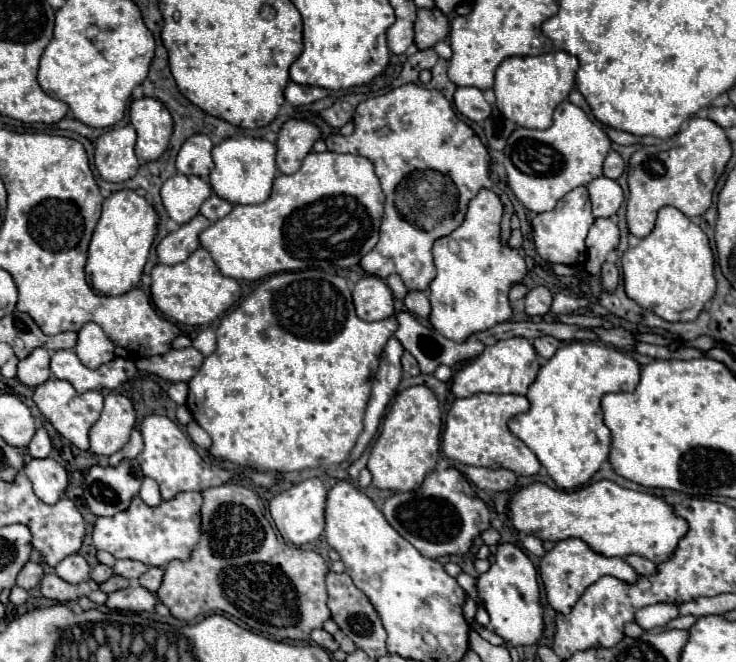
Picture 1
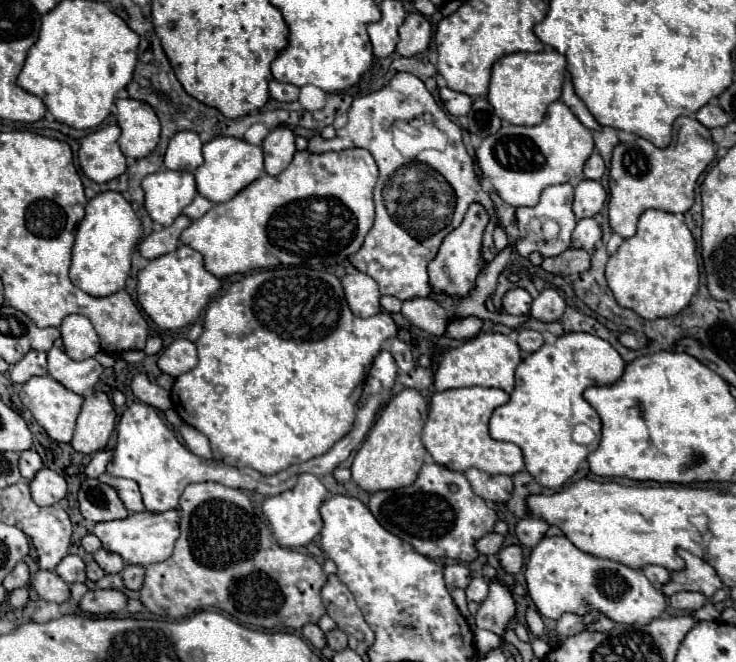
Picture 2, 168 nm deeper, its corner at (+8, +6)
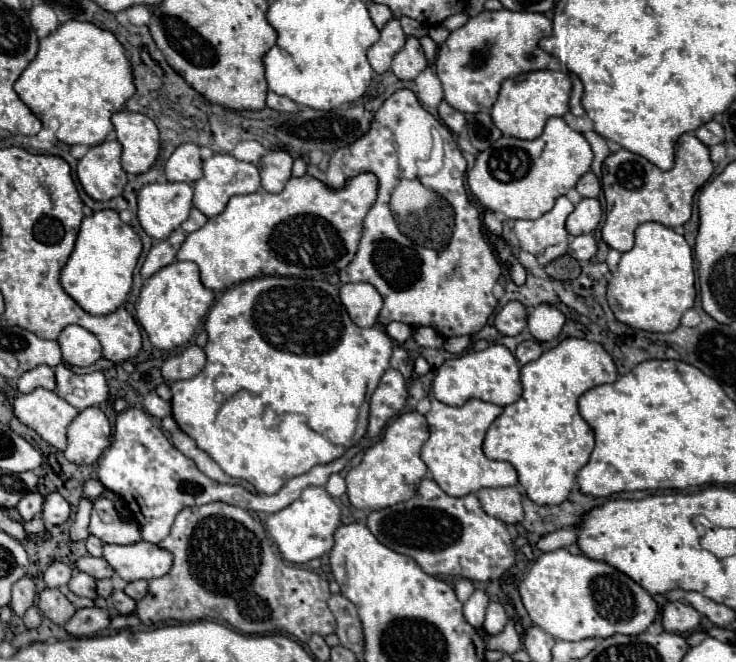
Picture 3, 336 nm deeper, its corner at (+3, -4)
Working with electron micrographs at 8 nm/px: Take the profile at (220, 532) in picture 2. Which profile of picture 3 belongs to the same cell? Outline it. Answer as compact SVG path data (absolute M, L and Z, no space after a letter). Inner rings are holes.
M212 501L200 507L186 507L178 513L170 535L160 543L160 547L172 551L174 565L164 577L150 581L146 597L138 603L136 615L144 625L156 625L168 619L222 619L248 635L288 633L302 643L306 643L314 633L322 637L334 633L334 615L328 609L328 599L332 595L328 589L328 581L310 569L288 565L274 549L260 521L256 521L246 509L224 501Z

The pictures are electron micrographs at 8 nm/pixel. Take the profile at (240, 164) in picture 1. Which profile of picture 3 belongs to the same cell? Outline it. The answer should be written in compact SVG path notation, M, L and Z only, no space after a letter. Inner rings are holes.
M212 155L210 159L206 159L202 163L202 179L198 179L194 183L194 207L200 209L202 213L206 213L206 217L214 217L220 215L226 209L226 203L230 197L234 195L246 195L246 193L254 193L260 189L260 171L254 163L248 161L238 161L234 155Z

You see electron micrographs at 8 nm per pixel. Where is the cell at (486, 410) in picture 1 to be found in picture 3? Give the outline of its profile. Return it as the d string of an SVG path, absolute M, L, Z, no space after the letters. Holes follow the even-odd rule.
M432 397L432 409L426 413L430 437L422 447L422 457L430 469L430 477L448 495L462 497L468 493L476 493L482 487L518 485L518 473L510 463L488 459L482 451L484 435L500 413L502 413L502 407L480 401L480 399L470 399L462 407L450 407Z

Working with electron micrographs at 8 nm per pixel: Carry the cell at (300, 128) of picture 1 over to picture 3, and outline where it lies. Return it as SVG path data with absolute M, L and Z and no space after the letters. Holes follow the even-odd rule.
M274 149L266 153L260 163L260 177L262 177L262 189L270 193L280 193L286 185L286 181L292 177L292 155L282 149Z

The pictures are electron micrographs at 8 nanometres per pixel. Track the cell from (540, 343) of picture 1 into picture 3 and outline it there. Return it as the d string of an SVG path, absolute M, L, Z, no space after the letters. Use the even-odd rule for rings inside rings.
M524 341L518 345L518 349L514 351L516 359L524 365L524 363L530 363L534 359L538 359L542 355L542 347L538 341Z

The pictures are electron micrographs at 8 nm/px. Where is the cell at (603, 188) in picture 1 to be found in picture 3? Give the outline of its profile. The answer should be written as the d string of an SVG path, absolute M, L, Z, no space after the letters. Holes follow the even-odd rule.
M582 199L576 209L566 219L566 229L570 235L582 235L592 233L602 217L602 207L598 199Z

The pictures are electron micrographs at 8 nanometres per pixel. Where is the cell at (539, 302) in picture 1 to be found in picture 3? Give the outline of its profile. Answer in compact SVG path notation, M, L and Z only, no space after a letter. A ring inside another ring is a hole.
M518 301L506 303L494 319L494 325L502 335L518 335L526 327L526 323L528 323L526 307Z

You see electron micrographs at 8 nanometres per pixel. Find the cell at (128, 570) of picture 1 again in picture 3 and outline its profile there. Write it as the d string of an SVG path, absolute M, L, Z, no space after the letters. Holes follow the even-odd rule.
M80 557L76 567L88 575L92 575L94 579L110 579L114 577L114 569L106 563L106 559L98 559L98 557Z

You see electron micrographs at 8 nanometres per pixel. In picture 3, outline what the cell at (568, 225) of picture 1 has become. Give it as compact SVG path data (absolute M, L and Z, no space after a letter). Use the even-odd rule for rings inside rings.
M558 197L556 205L540 219L520 219L514 223L514 235L518 237L520 249L532 253L540 267L550 265L568 251L570 233L566 229L566 219L572 211L574 205L566 197Z

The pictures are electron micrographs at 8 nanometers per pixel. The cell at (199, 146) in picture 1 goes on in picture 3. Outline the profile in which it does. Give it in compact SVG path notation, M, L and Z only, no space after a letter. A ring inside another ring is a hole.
M184 143L176 147L176 151L166 161L164 171L168 181L184 181L184 183L198 181L202 177L200 147L194 143Z

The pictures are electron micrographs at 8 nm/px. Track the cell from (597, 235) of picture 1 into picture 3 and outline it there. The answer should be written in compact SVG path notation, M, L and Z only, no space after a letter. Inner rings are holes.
M578 235L570 241L570 247L568 247L568 253L578 259L578 261L588 261L596 255L598 251L598 245L596 245L596 239L594 235Z

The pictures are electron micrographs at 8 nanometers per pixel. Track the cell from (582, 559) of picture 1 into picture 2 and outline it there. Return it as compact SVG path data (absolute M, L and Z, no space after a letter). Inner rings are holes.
M545 537L533 547L525 565L525 581L527 593L541 617L553 621L563 613L585 615L597 611L615 623L647 625L651 619L661 617L667 607L665 595L655 589L641 571L583 553L567 537Z

